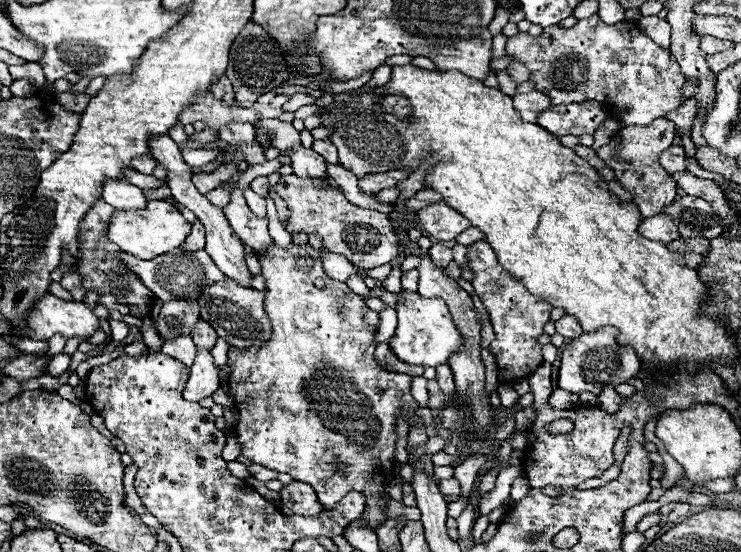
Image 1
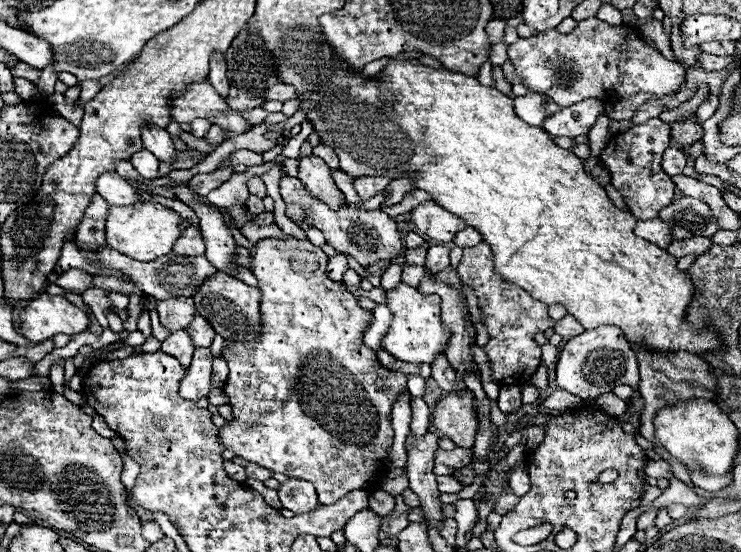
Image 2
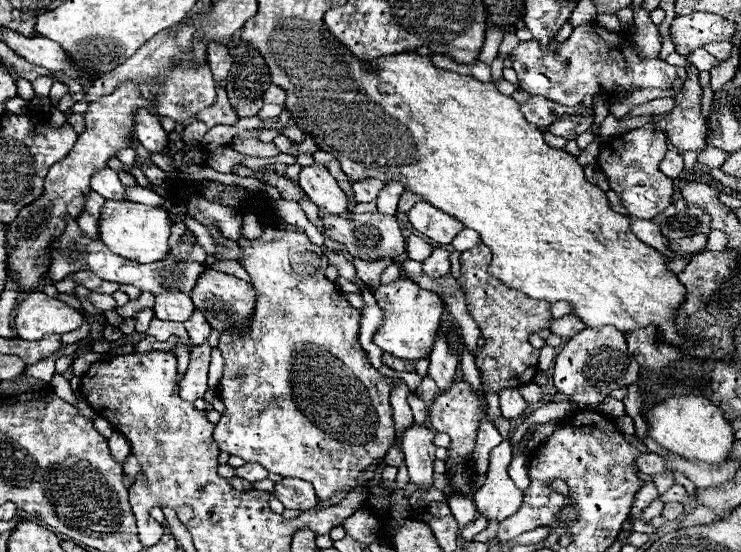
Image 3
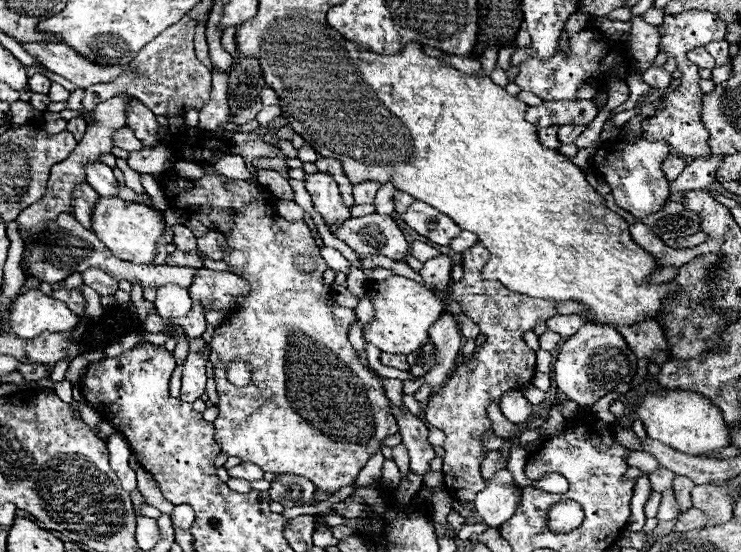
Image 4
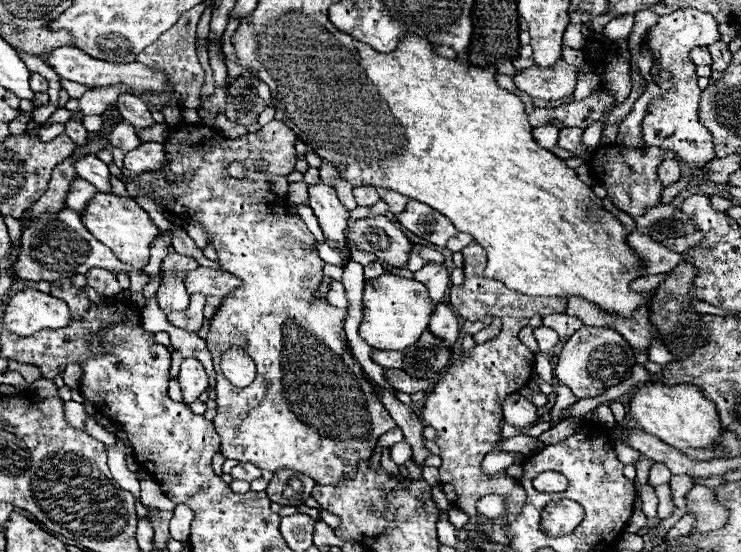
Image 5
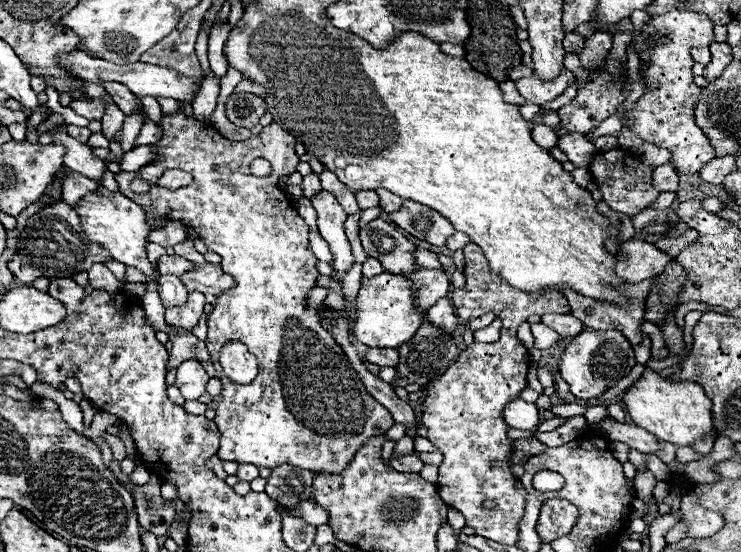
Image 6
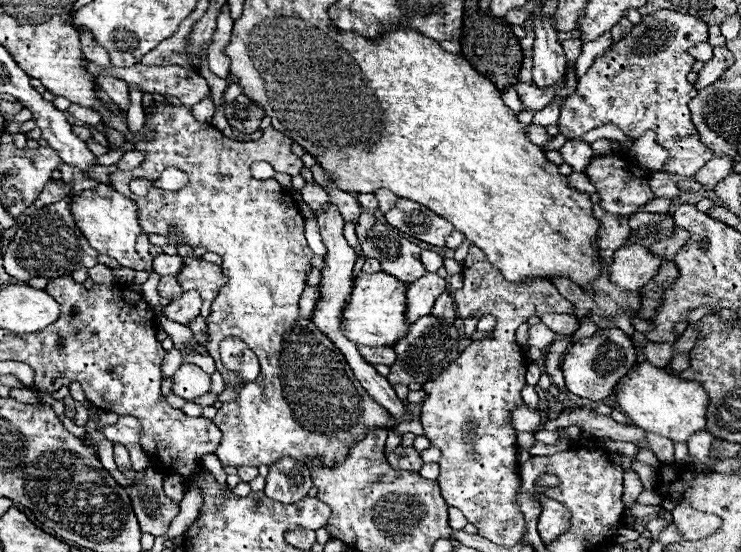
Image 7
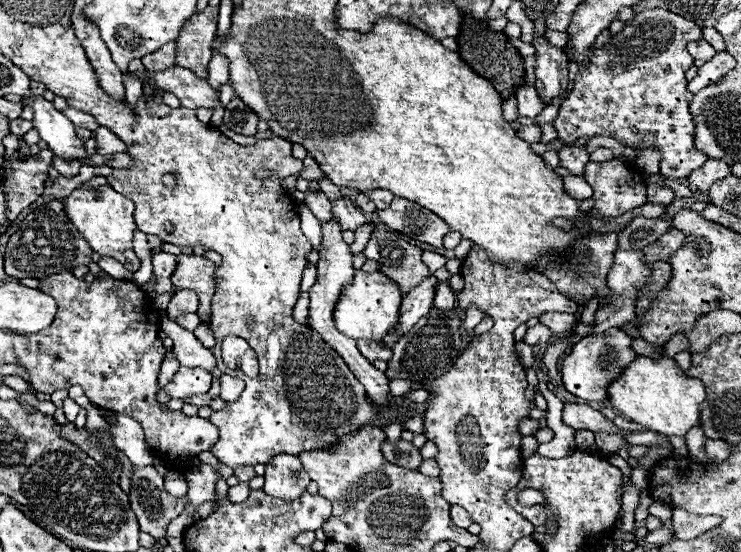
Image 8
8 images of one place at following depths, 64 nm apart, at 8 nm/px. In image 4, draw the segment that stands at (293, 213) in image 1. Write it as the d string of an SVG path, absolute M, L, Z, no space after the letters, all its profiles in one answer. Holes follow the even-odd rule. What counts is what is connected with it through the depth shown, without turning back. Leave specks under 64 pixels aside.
M260 170L258 172L258 182L266 188L270 188L276 198L282 198L282 200L292 200L294 198L294 190L292 186L288 184L286 178L282 178L278 172L274 170ZM368 214L360 218L348 218L332 232L344 244L348 244L358 256L388 256L392 260L404 260L408 254L408 242L392 216Z

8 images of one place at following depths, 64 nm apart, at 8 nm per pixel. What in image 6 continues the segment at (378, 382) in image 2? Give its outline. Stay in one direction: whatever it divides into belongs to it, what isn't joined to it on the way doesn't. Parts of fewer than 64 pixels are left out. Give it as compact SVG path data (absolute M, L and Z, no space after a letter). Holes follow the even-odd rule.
M178 110L174 116L162 116L162 122L158 126L162 128L162 138L160 142L156 142L158 158L150 166L144 166L138 172L116 174L116 180L120 184L120 192L146 210L148 224L152 226L152 230L158 228L156 216L184 222L188 228L188 236L190 230L194 230L206 242L208 250L214 250L216 254L222 256L220 268L226 274L234 276L236 280L236 286L222 292L212 314L208 314L206 346L212 364L216 368L216 376L222 382L218 410L214 418L222 434L218 456L224 462L232 460L238 464L254 464L258 468L270 468L270 470L280 464L292 464L310 470L312 474L324 474L324 472L340 474L356 456L356 450L362 448L362 444L368 438L390 430L394 426L394 420L390 418L390 412L368 394L362 380L358 378L358 372L352 368L346 354L332 338L330 330L322 326L322 322L334 318L334 314L324 304L314 309L306 306L308 292L316 286L318 280L318 268L316 268L318 258L310 250L310 240L308 240L310 228L298 216L292 200L288 200L288 196L276 188L278 178L282 174L296 172L296 166L300 162L298 154L294 152L294 144L296 144L294 136L290 136L282 126L272 122L264 126L260 136L252 136L242 142L234 142L234 140L230 142L228 138L220 136L212 124L206 122L202 124L192 118L188 120L182 110ZM254 158L270 160L272 174L262 178L250 174L250 162ZM168 168L190 172L194 176L192 184L180 190L160 188L158 180ZM134 178L142 178L150 182L152 188L146 194L132 192L130 184ZM232 340L246 344L250 354L258 358L260 376L256 376L256 380L248 386L228 380L228 376L220 368L218 354L222 346Z

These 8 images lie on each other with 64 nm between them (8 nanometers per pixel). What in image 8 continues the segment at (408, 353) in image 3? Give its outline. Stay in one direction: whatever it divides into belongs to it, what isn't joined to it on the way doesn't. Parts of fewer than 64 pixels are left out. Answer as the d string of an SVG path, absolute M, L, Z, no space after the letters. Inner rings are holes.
M354 272L354 282L346 286L342 292L342 298L338 300L334 320L342 334L354 340L370 340L370 342L382 342L386 334L394 330L400 318L400 304L402 294L394 280L384 276L382 272Z

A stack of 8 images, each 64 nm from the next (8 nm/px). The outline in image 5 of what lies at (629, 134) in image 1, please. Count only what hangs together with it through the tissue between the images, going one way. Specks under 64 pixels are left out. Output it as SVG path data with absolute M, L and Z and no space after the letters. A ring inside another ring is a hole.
M610 144L610 146L596 148L596 152L590 160L590 166L592 166L594 174L606 186L608 196L618 210L622 210L630 216L644 216L650 208L660 204L664 186L658 180L658 166L664 160L666 152L668 150L660 148L660 146L628 148L628 146L620 146L620 144Z

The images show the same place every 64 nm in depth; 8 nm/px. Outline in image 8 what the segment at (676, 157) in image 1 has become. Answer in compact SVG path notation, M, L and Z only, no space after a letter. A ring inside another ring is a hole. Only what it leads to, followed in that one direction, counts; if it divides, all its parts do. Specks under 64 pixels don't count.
M650 184L648 186L648 198L652 204L670 204L674 200L674 190L662 184Z

